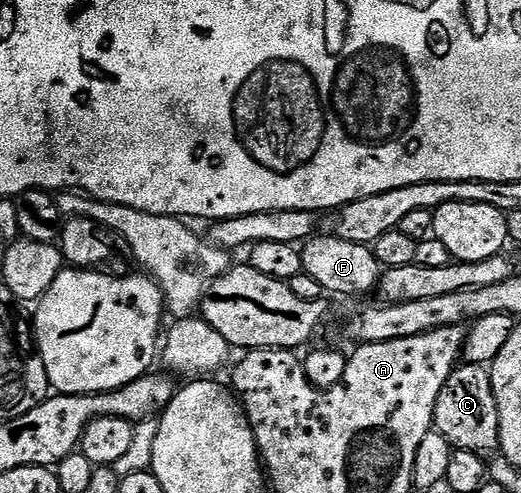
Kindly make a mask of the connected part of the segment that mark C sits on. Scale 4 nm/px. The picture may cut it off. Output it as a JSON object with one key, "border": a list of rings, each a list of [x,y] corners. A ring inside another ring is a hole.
{"border":[[[463,363],[451,372],[445,387],[441,387],[441,395],[437,395],[433,429],[445,435],[452,450],[464,449],[488,455],[499,449],[499,412],[488,366]]]}

